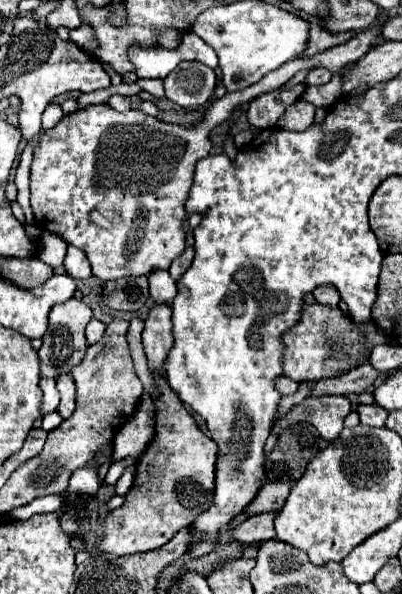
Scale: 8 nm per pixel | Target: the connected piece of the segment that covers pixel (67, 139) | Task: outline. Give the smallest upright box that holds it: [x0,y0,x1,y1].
[30,25,382,281]

